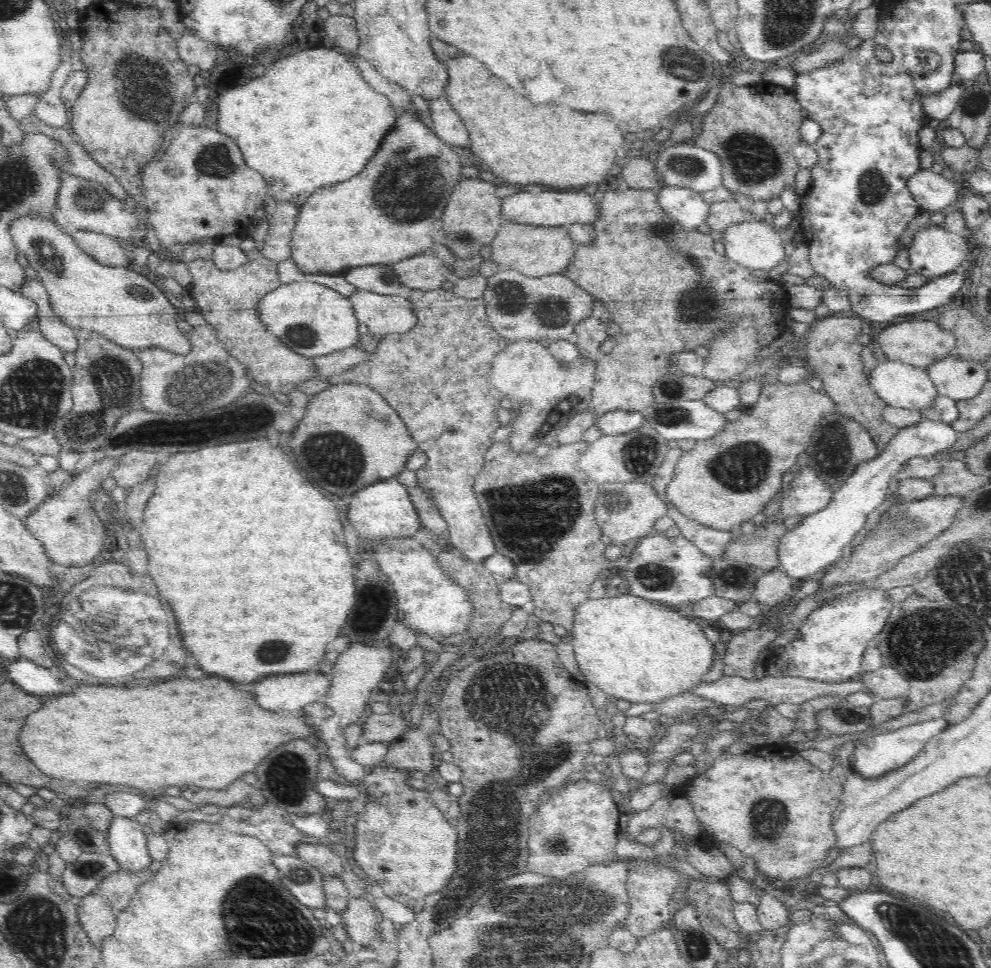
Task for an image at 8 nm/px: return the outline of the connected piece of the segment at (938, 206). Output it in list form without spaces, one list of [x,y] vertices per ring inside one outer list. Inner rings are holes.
[[[920,169],[907,180],[907,189],[923,211],[931,214],[946,212],[960,199],[959,184],[934,173],[931,169]]]

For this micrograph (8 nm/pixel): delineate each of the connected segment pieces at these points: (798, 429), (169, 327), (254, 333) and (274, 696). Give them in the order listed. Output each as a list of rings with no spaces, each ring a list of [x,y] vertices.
[[[807,381],[768,384],[762,388],[758,401],[744,409],[740,418],[726,424],[726,428],[722,428],[714,438],[700,440],[696,447],[684,451],[676,464],[672,481],[667,484],[667,502],[675,506],[682,516],[700,524],[724,531],[738,529],[742,522],[762,512],[772,498],[777,499],[784,492],[783,475],[797,464],[798,454],[807,450],[820,420],[837,412],[834,400],[830,400],[823,389],[815,392]]]
[[[26,215],[13,220],[9,233],[14,246],[26,256],[30,268],[35,270],[36,278],[47,290],[53,313],[70,328],[97,332],[127,349],[166,348],[168,352],[173,353],[187,353],[191,349],[191,342],[178,329],[176,323],[179,311],[170,304],[166,295],[154,286],[142,270],[132,272],[132,270],[126,270],[126,267],[100,264],[82,251],[72,235],[62,231],[54,220],[40,215]]]
[[[260,256],[234,270],[220,270],[212,259],[194,260],[186,265],[192,272],[190,289],[196,309],[204,314],[207,324],[216,329],[229,354],[247,368],[252,382],[259,382],[270,394],[288,395],[300,382],[315,380],[317,374],[312,359],[284,346],[258,320],[258,303],[281,285],[277,275],[278,262]]]
[[[316,668],[303,673],[283,674],[262,678],[250,684],[250,692],[256,696],[256,704],[272,712],[285,711],[290,714],[300,712],[312,702],[325,699],[331,680],[320,672],[312,672]]]

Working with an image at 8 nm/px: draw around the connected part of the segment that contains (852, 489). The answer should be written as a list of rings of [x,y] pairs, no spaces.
[[[922,418],[917,425],[900,429],[884,452],[878,453],[873,460],[862,462],[853,471],[854,474],[838,486],[826,508],[803,517],[795,528],[787,531],[780,540],[780,548],[777,551],[780,569],[792,579],[802,581],[828,566],[831,567],[842,558],[844,547],[862,530],[868,514],[874,512],[886,500],[886,489],[892,478],[902,475],[903,467],[911,458],[937,455],[956,444],[959,438],[960,434],[956,433],[950,424]]]

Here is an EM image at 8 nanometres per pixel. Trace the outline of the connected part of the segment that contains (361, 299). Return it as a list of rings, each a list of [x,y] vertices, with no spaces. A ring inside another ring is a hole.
[[[358,290],[347,297],[359,324],[366,324],[369,334],[385,336],[408,332],[417,323],[413,304],[404,295],[380,295]]]

